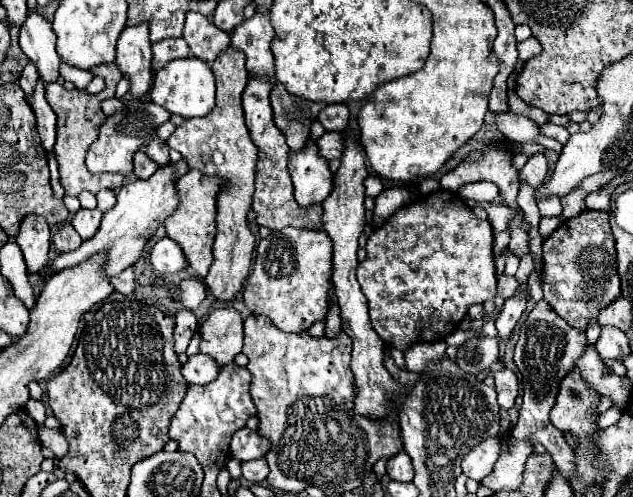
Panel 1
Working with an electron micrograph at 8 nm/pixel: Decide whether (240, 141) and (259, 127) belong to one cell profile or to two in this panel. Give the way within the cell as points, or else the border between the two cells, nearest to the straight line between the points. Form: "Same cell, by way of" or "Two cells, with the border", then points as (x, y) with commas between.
Two cells, with the border (250, 74), (242, 94), (242, 102), (249, 135), (258, 149), (252, 210)

